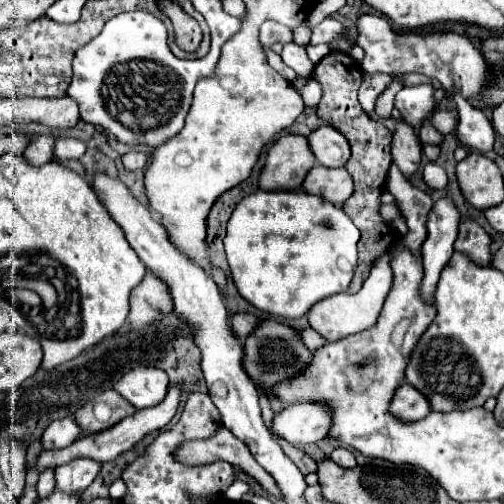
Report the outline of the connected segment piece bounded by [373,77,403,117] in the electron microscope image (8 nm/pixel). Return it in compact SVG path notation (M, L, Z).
M393 77L393 81L391 81L391 85L379 95L379 99L375 101L375 115L379 115L379 117L391 117L391 111L393 111L393 97L395 97L395 93L399 91L403 87L403 83L401 83L401 79L399 77Z

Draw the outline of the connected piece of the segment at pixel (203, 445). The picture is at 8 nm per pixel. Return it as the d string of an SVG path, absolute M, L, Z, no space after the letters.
M219 427L213 437L201 439L201 441L185 441L175 453L175 457L183 465L199 467L199 465L209 465L211 461L227 461L235 467L241 467L247 475L251 475L255 481L261 483L261 487L275 495L279 499L279 489L275 489L275 481L267 477L267 471L251 457L251 451L247 445L243 445L227 427Z

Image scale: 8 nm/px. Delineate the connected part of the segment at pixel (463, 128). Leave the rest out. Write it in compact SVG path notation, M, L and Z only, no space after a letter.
M453 93L453 101L459 111L459 125L455 137L461 141L461 145L477 149L481 153L491 151L495 143L495 131L491 121L479 109L471 107L459 93Z

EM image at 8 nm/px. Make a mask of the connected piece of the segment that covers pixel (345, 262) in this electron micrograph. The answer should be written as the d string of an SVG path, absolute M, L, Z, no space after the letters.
M257 189L237 203L223 243L239 293L263 313L297 319L317 301L347 291L357 267L359 237L351 217L317 195L303 189Z

